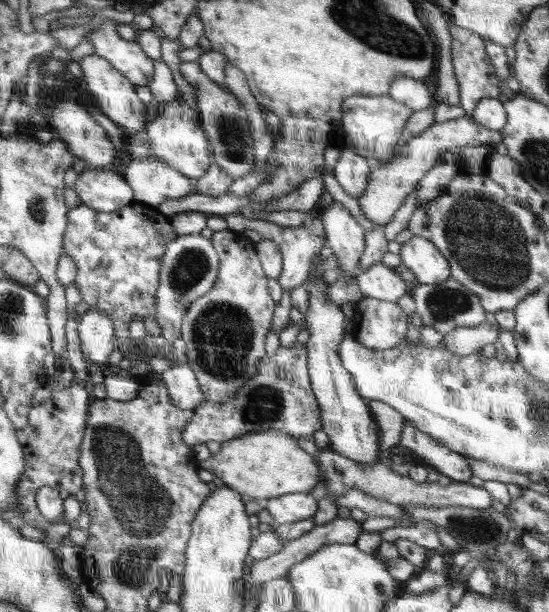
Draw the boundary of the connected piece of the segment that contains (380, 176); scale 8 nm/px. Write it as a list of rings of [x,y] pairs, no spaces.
[[[465,115],[443,123],[435,122],[417,137],[409,139],[405,145],[396,145],[393,148],[394,156],[388,162],[383,160],[372,162],[367,187],[358,197],[364,216],[374,224],[384,226],[392,220],[405,197],[418,189],[424,174],[443,160],[447,152],[458,151],[462,147],[486,146],[493,149],[501,141],[503,141],[501,131],[487,129],[471,116]]]

